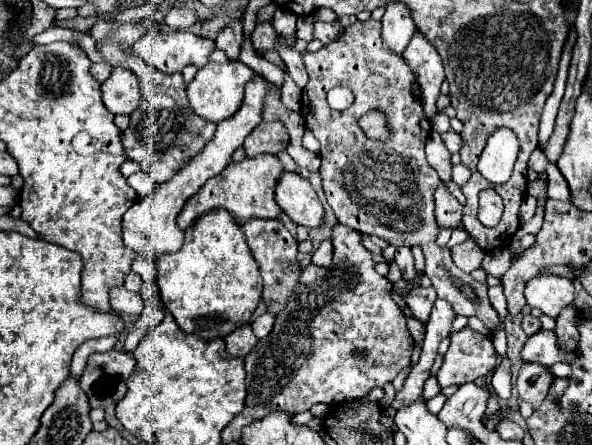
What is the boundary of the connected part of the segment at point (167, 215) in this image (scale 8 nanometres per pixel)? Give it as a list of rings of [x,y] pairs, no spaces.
[[[256,77],[254,81],[250,81],[246,85],[246,97],[244,97],[244,103],[240,107],[238,113],[234,113],[232,117],[228,117],[226,121],[218,123],[218,129],[214,133],[214,139],[206,143],[206,147],[186,165],[182,167],[182,171],[178,171],[178,175],[174,179],[170,179],[168,183],[162,183],[154,197],[150,197],[148,201],[138,201],[134,203],[134,207],[128,211],[130,213],[130,219],[134,219],[136,227],[142,229],[142,233],[146,235],[152,251],[154,251],[154,261],[158,261],[162,255],[168,255],[168,253],[174,253],[182,247],[184,243],[184,233],[178,229],[176,225],[176,215],[182,211],[184,203],[214,175],[218,175],[228,163],[230,163],[230,157],[234,153],[234,149],[238,149],[246,135],[262,121],[262,109],[264,109],[264,97],[266,97],[266,91],[268,91],[268,81],[264,77]]]

